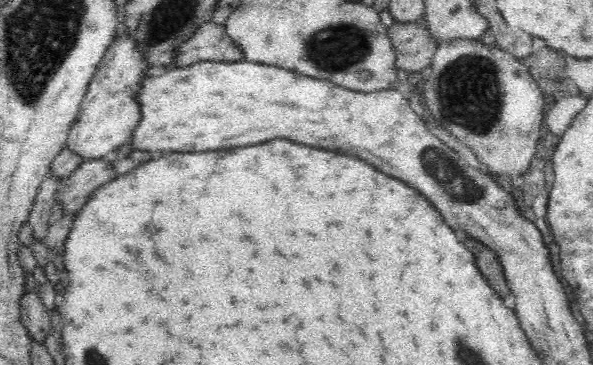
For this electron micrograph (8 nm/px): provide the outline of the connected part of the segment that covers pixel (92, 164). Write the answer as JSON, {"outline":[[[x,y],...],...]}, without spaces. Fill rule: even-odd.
{"outline":[[[112,157],[98,158],[98,160],[84,161],[74,172],[59,180],[55,202],[61,204],[65,214],[76,214],[83,204],[89,199],[93,190],[114,179],[111,174]]]}

